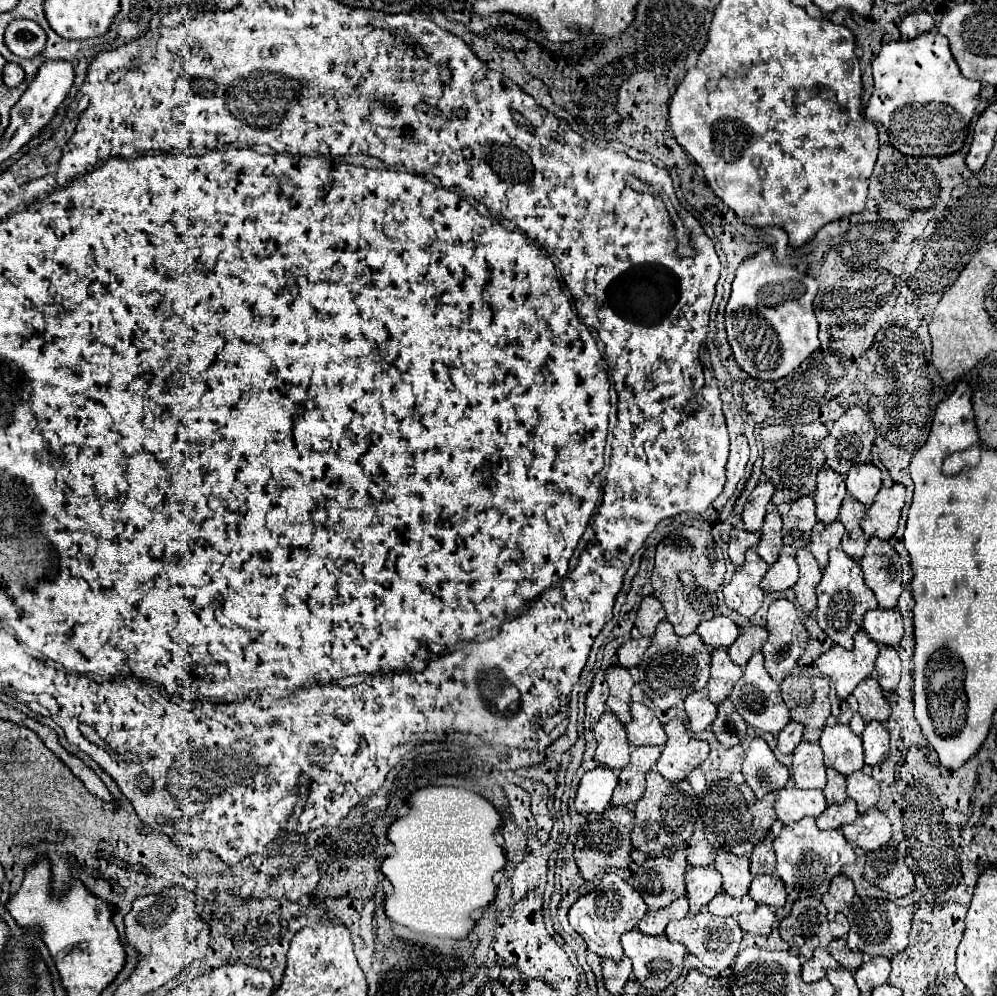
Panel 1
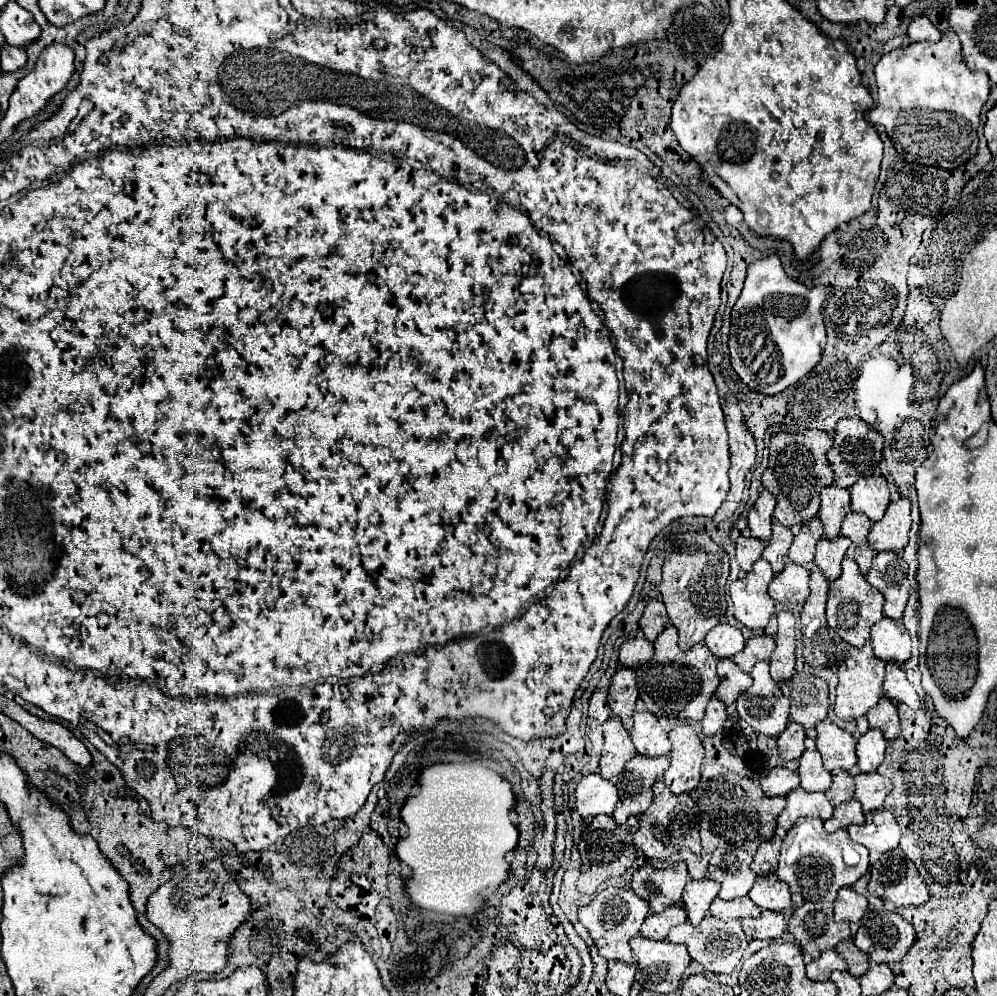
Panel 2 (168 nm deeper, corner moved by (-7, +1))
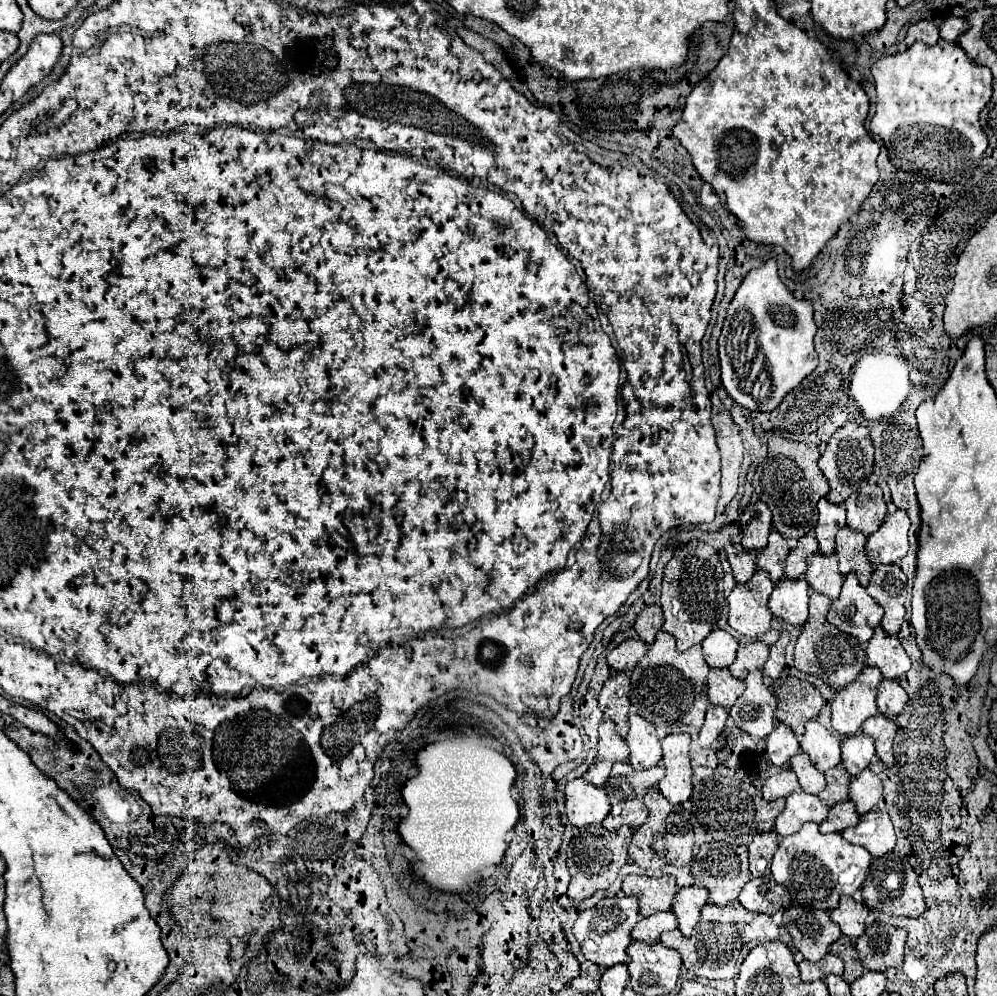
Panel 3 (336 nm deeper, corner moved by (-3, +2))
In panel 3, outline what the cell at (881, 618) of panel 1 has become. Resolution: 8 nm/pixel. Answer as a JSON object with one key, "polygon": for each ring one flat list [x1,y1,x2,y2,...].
{"polygon":[[881,627,875,629,873,639,867,643,867,665,877,667,885,679,899,679,909,671,911,659,901,647,897,635,887,635]]}

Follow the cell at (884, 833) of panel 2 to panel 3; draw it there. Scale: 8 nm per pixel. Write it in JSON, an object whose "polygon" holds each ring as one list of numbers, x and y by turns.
{"polygon":[[871,809,867,815,861,815,861,821,855,827,845,829,841,835,849,843,865,847,873,857,883,857,893,851,897,843,891,817,879,809]]}

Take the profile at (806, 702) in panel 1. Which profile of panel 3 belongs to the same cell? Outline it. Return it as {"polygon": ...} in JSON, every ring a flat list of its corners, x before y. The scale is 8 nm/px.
{"polygon":[[777,679,771,685,771,693,777,699,775,719,789,725,791,731,801,737,805,731,805,723,815,719,823,707,823,697,819,691,801,679]]}

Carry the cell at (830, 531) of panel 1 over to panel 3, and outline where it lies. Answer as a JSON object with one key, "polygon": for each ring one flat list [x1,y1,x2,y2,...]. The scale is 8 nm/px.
{"polygon":[[815,553,807,559,807,577,805,581,817,593,827,595,831,601,839,597,843,577,837,569,837,555,821,555]]}

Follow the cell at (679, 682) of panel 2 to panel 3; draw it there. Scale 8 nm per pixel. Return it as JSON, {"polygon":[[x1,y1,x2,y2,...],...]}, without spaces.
{"polygon":[[661,631,647,651,647,655,637,663,631,673,631,713,643,715,655,727,663,727,669,733,685,729,701,729,705,721,707,701,707,673,709,665,703,659,701,645,679,653,675,649,675,637]]}

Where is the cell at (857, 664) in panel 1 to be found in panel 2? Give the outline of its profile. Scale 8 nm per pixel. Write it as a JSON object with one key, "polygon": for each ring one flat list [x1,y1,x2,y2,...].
{"polygon":[[865,644,863,648,849,648,847,656,843,656,839,664,839,686,837,686,837,698,835,698,835,714,841,718,859,718,869,708,873,708,879,700,881,684,885,676,885,664,873,654,871,644]]}

